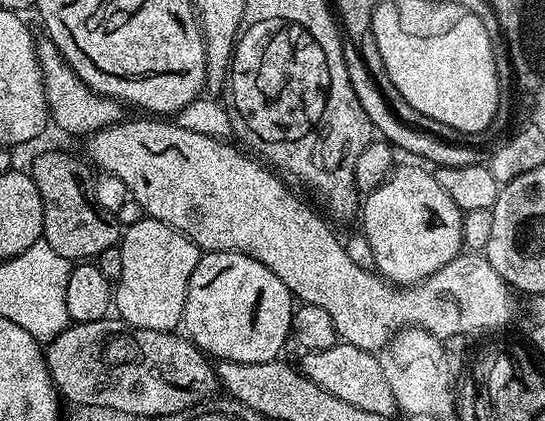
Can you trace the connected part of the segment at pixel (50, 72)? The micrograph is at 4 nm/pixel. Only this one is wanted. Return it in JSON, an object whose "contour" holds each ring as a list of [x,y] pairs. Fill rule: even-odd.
{"contour":[[[44,38],[37,43],[36,57],[40,63],[40,69],[44,75],[44,89],[48,99],[48,111],[53,125],[56,124],[64,132],[72,136],[91,137],[94,132],[102,132],[112,124],[120,123],[122,119],[122,105],[118,100],[112,100],[109,96],[100,96],[92,92],[78,74],[74,74],[72,67],[62,58],[58,46],[54,42]]]}

